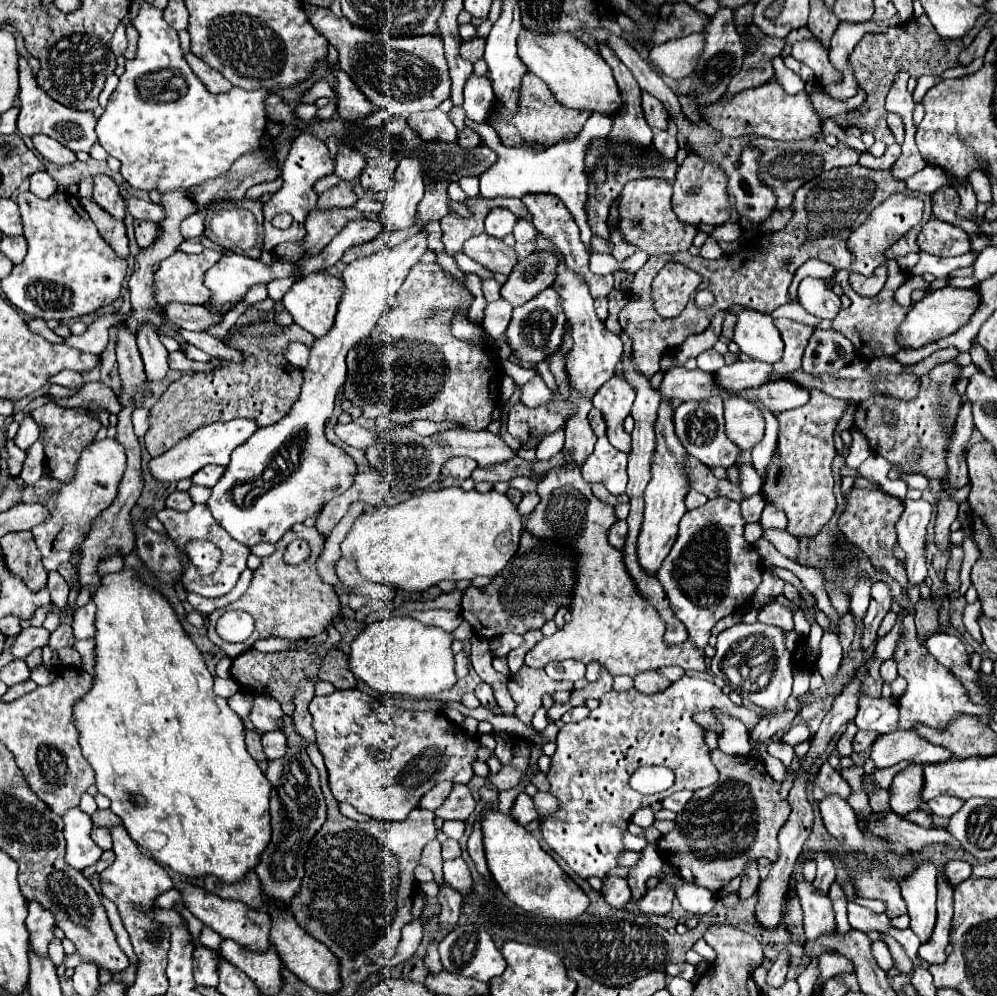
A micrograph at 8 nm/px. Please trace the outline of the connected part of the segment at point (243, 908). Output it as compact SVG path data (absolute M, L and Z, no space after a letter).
M187 883L181 887L181 895L183 895L183 901L189 907L189 911L195 917L199 917L209 929L213 929L215 933L219 933L223 939L233 939L241 947L245 947L249 951L255 951L255 953L265 953L271 947L271 941L269 941L271 919L269 919L267 911L263 911L263 909L261 911L247 909L247 905L239 905L235 901L219 899L217 895L211 895L203 887L187 885Z

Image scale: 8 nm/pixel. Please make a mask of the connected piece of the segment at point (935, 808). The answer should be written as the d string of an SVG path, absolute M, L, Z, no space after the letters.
M941 795L941 797L935 797L931 799L927 805L931 809L933 815L939 815L939 817L951 817L955 815L961 807L963 807L963 799L959 797L947 797L947 795Z

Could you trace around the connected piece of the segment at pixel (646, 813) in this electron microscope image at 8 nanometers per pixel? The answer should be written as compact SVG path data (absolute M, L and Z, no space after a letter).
M641 807L641 809L633 815L633 819L631 819L631 821L633 821L635 825L639 825L641 829L647 829L647 827L651 827L651 825L653 825L653 821L655 821L655 819L653 819L653 815L655 815L655 813L651 811L651 807Z

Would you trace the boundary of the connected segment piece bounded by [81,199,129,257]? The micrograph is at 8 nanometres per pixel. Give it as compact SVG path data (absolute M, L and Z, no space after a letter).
M83 201L81 205L85 207L85 211L89 213L89 217L93 219L93 223L99 229L99 235L111 245L111 249L119 255L119 257L127 257L129 255L129 245L127 245L127 233L125 233L125 225L123 221L115 221L113 217L107 217L107 213L103 213L95 201Z

